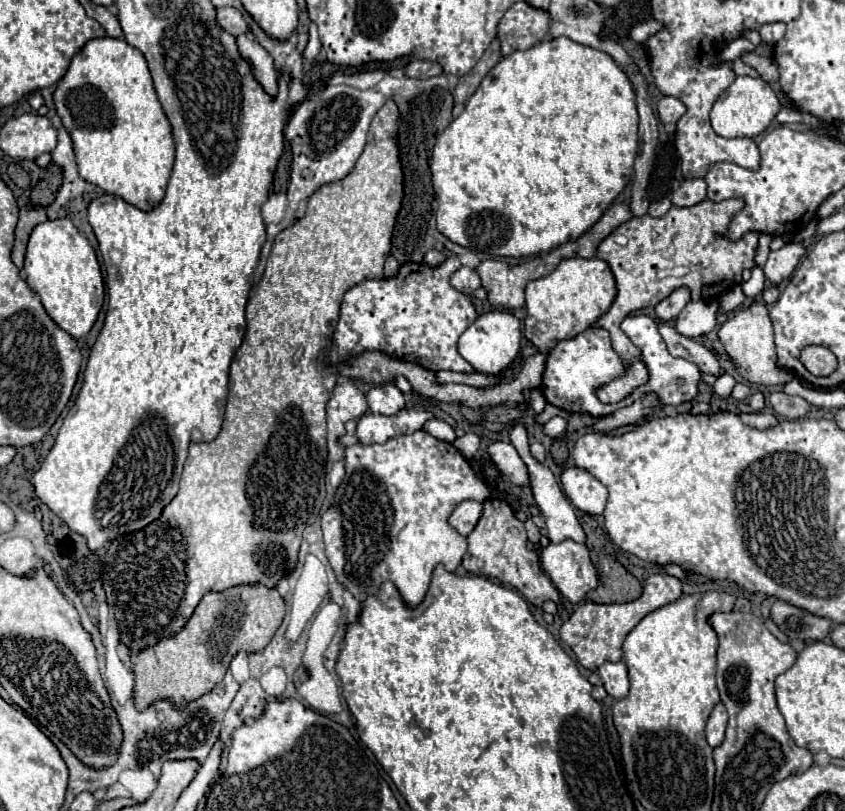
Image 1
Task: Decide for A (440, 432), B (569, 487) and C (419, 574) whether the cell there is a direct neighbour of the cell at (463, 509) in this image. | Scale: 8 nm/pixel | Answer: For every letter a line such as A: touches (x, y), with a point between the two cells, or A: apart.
A: apart
B: apart
C: touches (452, 513)

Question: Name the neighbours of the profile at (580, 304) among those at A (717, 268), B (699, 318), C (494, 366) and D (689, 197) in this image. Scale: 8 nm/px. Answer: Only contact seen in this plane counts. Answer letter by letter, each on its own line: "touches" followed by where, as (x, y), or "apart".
A: touches (615, 285)
B: apart
C: touches (522, 331)
D: apart

